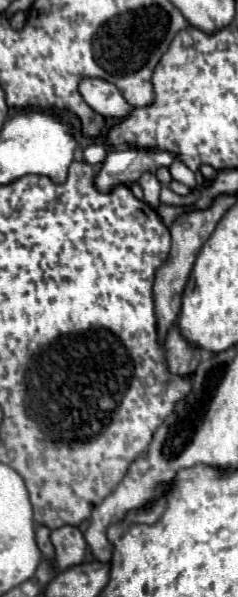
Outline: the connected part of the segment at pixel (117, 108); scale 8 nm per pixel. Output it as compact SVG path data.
M81 78L79 94L95 112L105 118L125 118L131 110L121 92L101 78Z

